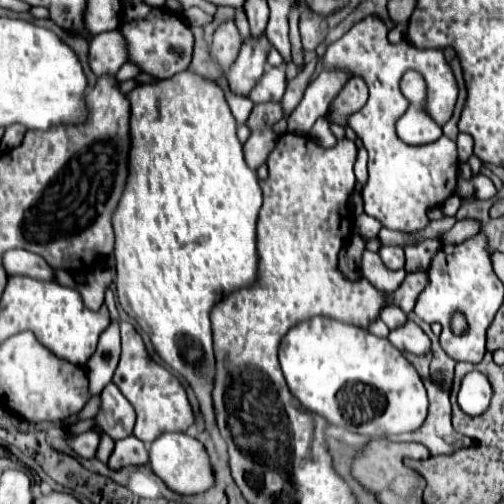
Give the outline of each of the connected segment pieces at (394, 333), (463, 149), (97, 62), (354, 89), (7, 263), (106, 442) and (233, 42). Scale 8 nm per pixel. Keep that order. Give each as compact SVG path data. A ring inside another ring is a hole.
M410 319L404 325L392 329L388 339L392 341L394 347L398 347L400 351L406 351L406 353L422 355L422 353L426 353L430 349L428 335Z
M460 132L456 139L457 149L460 154L459 160L461 162L468 162L469 158L473 154L474 141L472 137L467 133Z
M120 31L100 33L90 41L88 65L96 77L116 75L116 71L126 63L126 41Z
M352 77L346 83L346 87L342 89L342 93L338 93L338 97L332 101L326 119L330 123L336 123L340 127L346 127L348 115L352 111L358 111L366 101L368 101L368 87L366 87L364 79Z
M12 249L4 255L4 267L8 275L28 275L34 279L54 279L54 269L48 269L48 263L30 251L24 249Z
M100 435L100 447L98 447L98 459L102 461L102 463L108 463L108 457L112 455L112 449L114 449L114 441L110 441L110 437L108 435Z
M232 21L228 23L222 23L216 33L214 33L214 41L212 41L212 57L224 67L228 69L236 57L238 57L238 51L240 51L240 43L242 43L242 37L236 29L236 25Z

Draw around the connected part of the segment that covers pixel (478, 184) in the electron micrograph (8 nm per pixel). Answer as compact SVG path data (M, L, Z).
M486 175L474 177L472 179L472 187L474 187L474 195L478 199L492 199L496 195L496 187L494 187L494 183Z

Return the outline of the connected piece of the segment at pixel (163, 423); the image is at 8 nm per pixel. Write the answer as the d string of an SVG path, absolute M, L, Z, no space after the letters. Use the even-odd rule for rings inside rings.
M120 321L120 335L122 355L112 381L136 409L134 437L144 443L152 443L152 439L158 439L162 433L186 433L194 425L194 411L184 385L170 371L150 359L140 333L136 333L130 323Z

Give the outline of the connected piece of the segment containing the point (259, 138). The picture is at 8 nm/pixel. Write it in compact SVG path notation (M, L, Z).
M262 103L254 105L246 125L250 129L250 139L243 145L244 159L248 161L248 167L254 171L267 161L270 152L276 146L274 137L276 133L272 131L272 125L282 119L282 107L280 103Z

